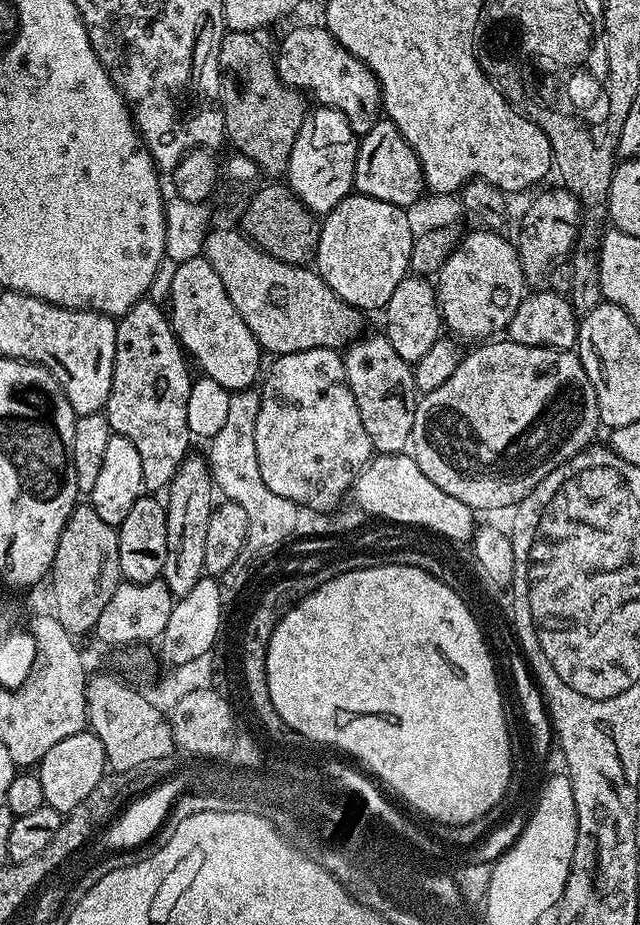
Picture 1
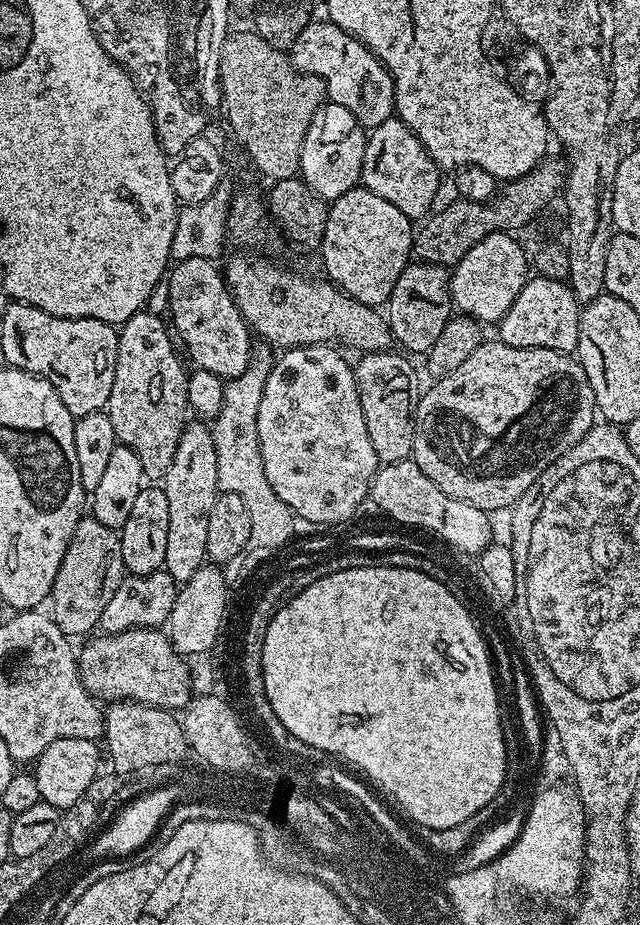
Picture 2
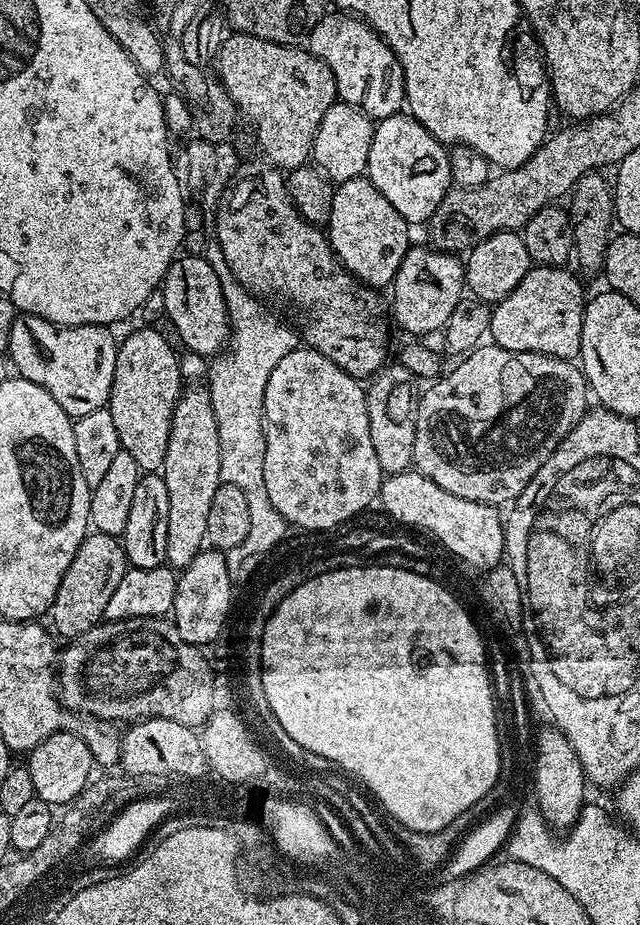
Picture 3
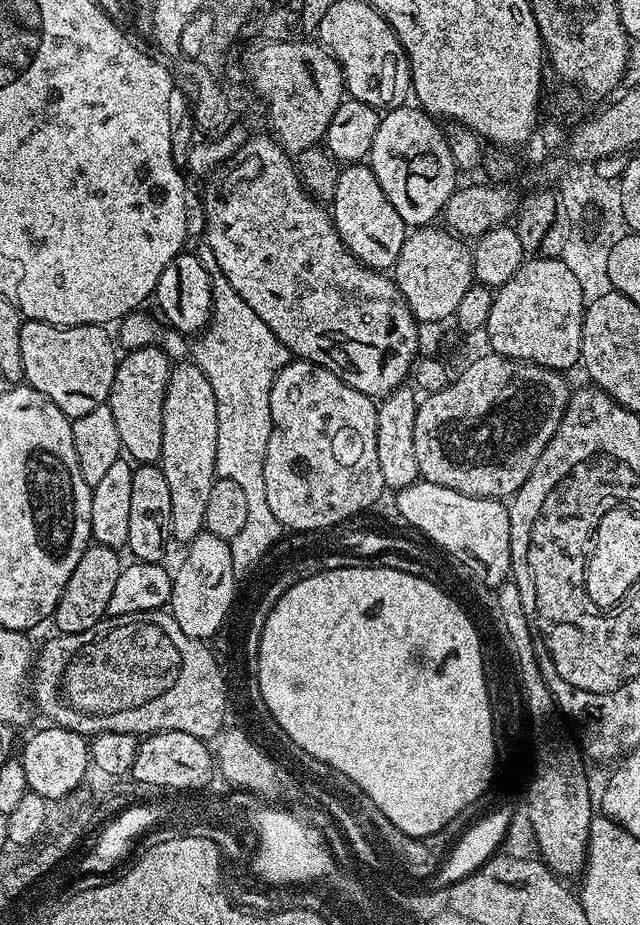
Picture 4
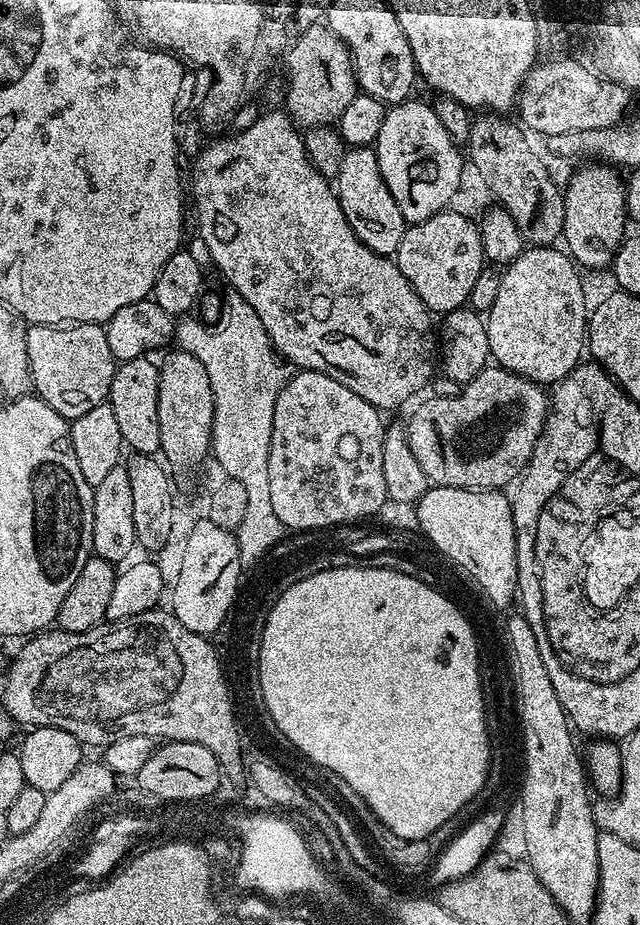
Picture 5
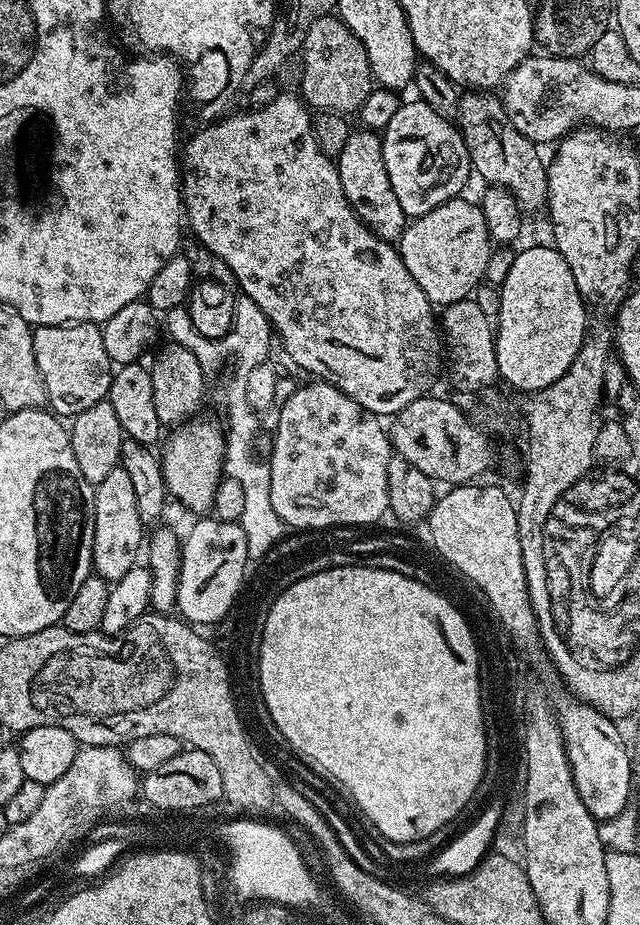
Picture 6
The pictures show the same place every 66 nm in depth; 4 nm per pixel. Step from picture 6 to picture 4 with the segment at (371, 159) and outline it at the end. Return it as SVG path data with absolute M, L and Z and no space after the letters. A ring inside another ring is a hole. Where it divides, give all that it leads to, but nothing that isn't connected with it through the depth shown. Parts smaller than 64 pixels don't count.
M357 162L341 167L338 187L330 201L330 215L342 242L364 265L377 270L388 270L395 265L398 254L402 254L406 225L398 218L398 210L390 206L386 190L378 186L371 166Z

